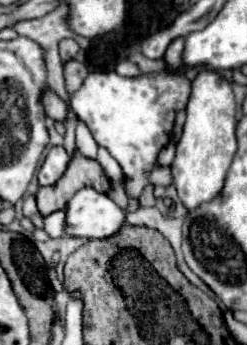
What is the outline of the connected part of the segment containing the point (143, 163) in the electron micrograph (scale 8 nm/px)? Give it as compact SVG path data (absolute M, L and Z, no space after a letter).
M161 70L155 76L137 76L123 78L117 72L91 72L81 88L71 94L71 108L81 118L95 142L109 150L109 154L119 162L123 170L123 188L129 196L139 198L143 188L153 186L169 186L171 170L159 168L157 156L161 148L169 142L175 112L185 108L191 92L191 84L179 72L171 74L169 70Z

